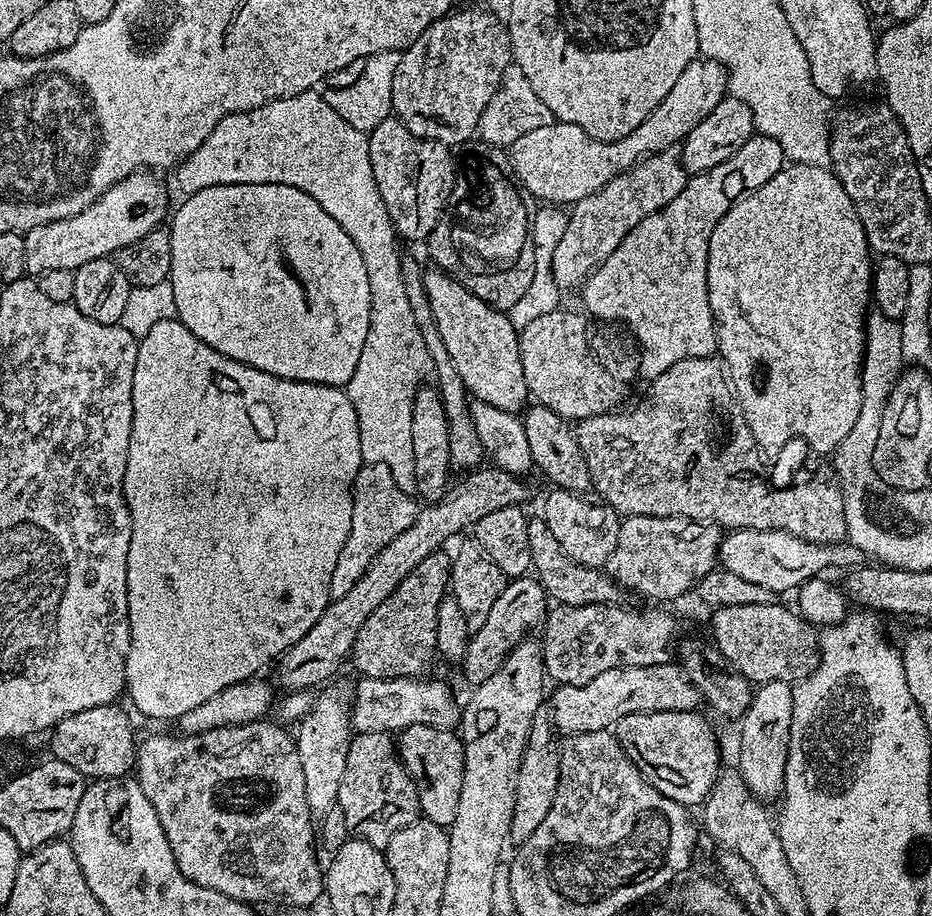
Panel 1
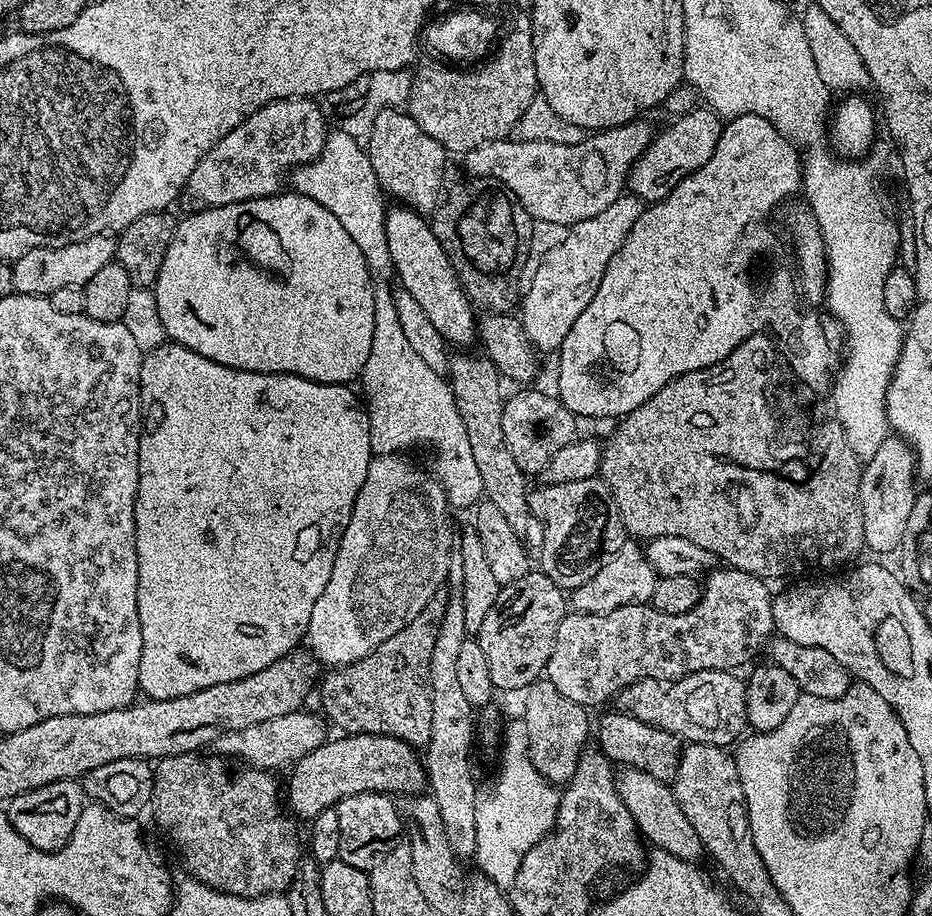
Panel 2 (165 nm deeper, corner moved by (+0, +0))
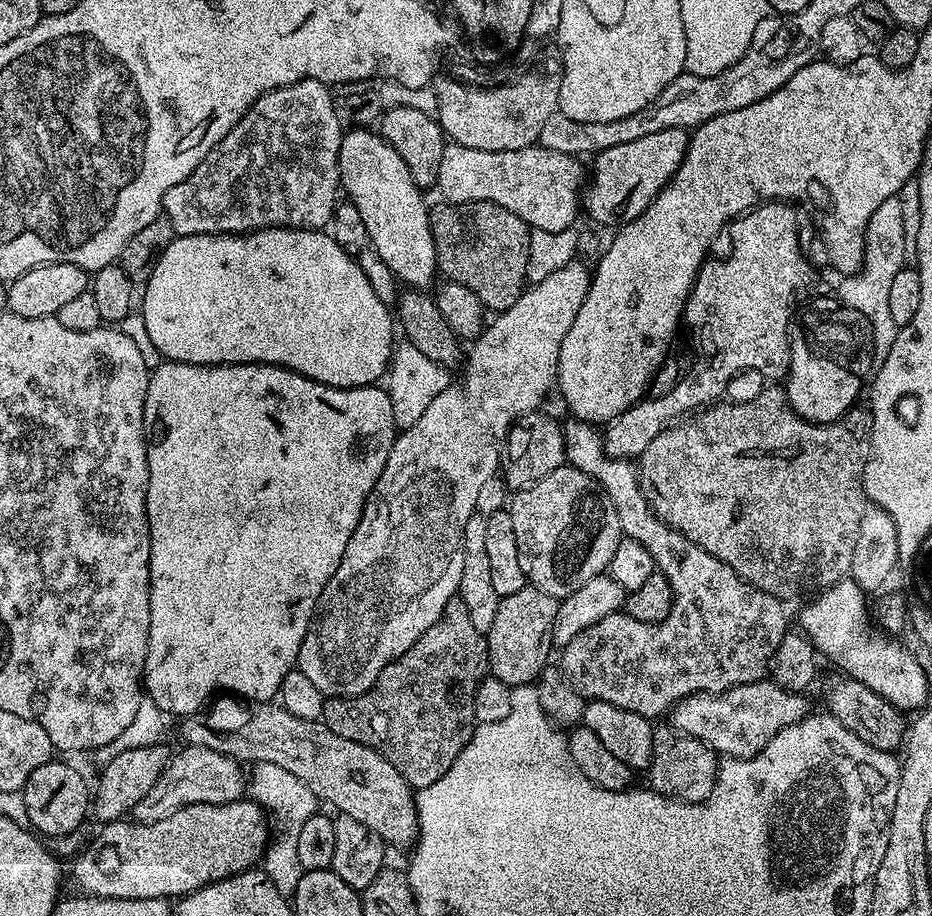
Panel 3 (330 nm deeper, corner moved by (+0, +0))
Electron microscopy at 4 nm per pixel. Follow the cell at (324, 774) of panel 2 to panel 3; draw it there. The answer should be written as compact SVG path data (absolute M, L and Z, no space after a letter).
M241 798L239 800L231 800L225 804L195 804L194 806L186 806L180 808L176 812L172 812L166 818L162 818L158 822L150 822L149 824L138 824L131 819L113 820L105 823L104 828L95 833L92 839L88 841L86 847L77 852L72 864L72 876L76 879L76 884L81 888L84 896L101 896L104 900L145 900L146 898L158 898L159 900L168 900L169 898L179 898L187 896L190 892L197 892L198 889L204 888L207 884L213 884L219 880L230 878L234 874L244 872L248 868L257 867L263 861L265 849L270 843L270 834L268 836L268 820L265 809L260 807L255 800L251 798Z

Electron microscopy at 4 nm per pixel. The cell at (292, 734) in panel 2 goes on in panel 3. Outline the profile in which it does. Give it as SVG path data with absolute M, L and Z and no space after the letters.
M202 746L193 748L181 747L181 752L169 759L166 770L158 782L134 806L130 813L131 819L138 824L149 824L166 818L186 806L195 804L225 804L231 800L239 800L246 792L246 772L243 772L241 761L230 758L218 750L206 750Z

